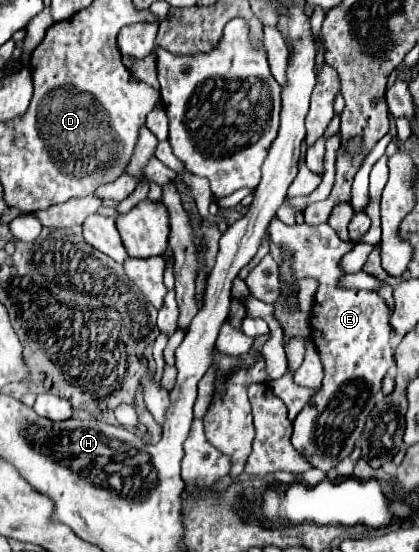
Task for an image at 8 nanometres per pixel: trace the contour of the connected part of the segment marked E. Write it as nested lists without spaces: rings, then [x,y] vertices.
[[[274,216],[270,222],[270,238],[278,246],[286,246],[294,252],[296,280],[304,276],[314,276],[320,280],[310,316],[310,336],[324,362],[324,380],[322,390],[294,420],[292,446],[314,468],[330,472],[352,454],[366,416],[376,404],[382,378],[394,364],[390,346],[390,308],[378,292],[340,288],[340,278],[346,276],[340,260],[354,248],[354,242],[340,240],[328,224],[310,230],[310,226],[304,224],[286,226],[278,216]]]

